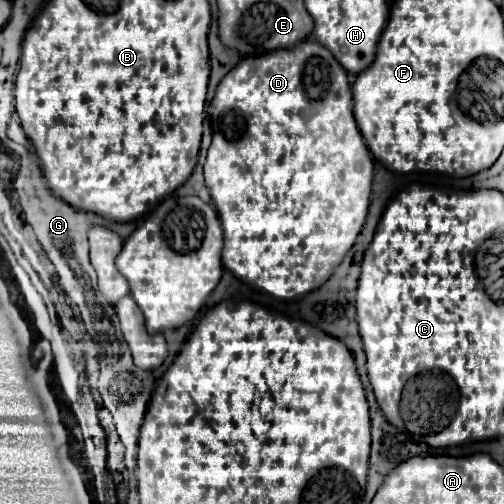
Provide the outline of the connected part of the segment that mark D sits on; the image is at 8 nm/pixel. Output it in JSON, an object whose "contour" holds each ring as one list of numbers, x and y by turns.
{"contour":[[309,40,293,48,281,48,263,56,251,56,251,58,241,60,221,80,221,84,217,86,215,98,209,106,209,118,211,118,211,128,213,128,213,142,209,146,207,160,205,160,205,184,211,192,213,204,221,220,223,236,225,236,225,246,222,250,223,266,229,272,233,272,239,280,253,284,269,292,275,298,289,300,289,298,307,294,311,290,317,290,329,280,329,276,341,264,347,250,355,244,355,238,361,232,361,226,365,224,365,216,368,214,370,205,373,158,353,118,353,96,351,96,347,72,331,56,327,48,323,48,319,42,309,42]]}

